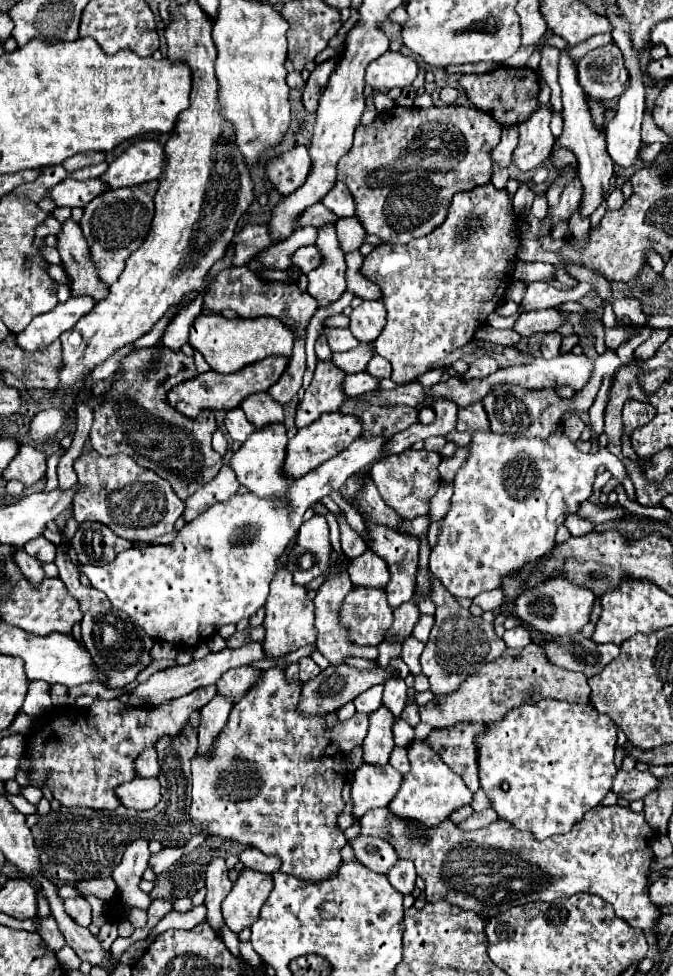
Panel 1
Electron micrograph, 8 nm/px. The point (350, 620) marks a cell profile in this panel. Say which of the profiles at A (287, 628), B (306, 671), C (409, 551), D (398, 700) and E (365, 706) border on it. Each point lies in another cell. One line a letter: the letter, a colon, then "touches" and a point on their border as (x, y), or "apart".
A: apart
B: apart
C: touches (387, 600)
D: apart
E: apart

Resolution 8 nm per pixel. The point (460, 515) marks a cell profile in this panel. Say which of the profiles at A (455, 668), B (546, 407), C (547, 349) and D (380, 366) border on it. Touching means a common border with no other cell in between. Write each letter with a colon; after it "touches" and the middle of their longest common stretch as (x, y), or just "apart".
A: touches (443, 585)
B: touches (524, 436)
C: apart
D: apart

